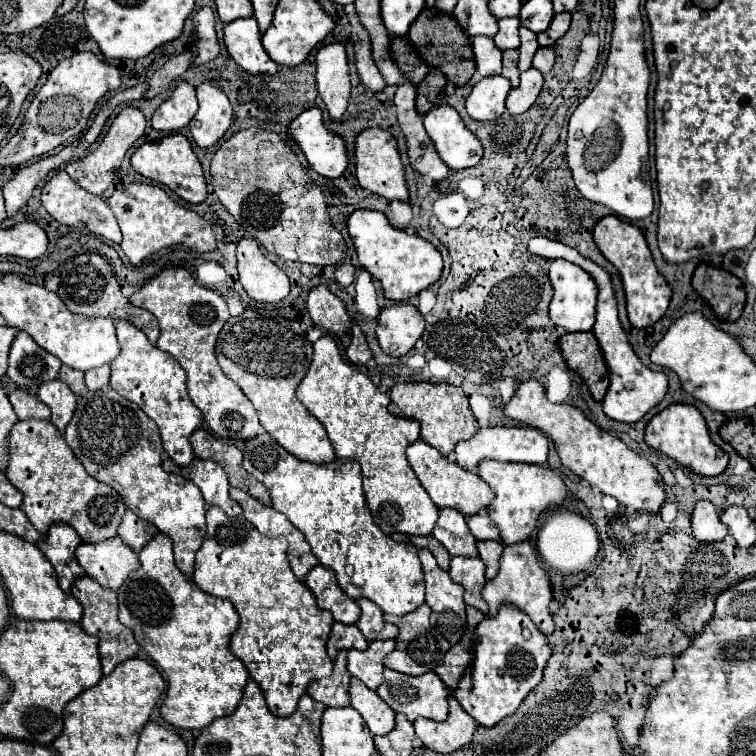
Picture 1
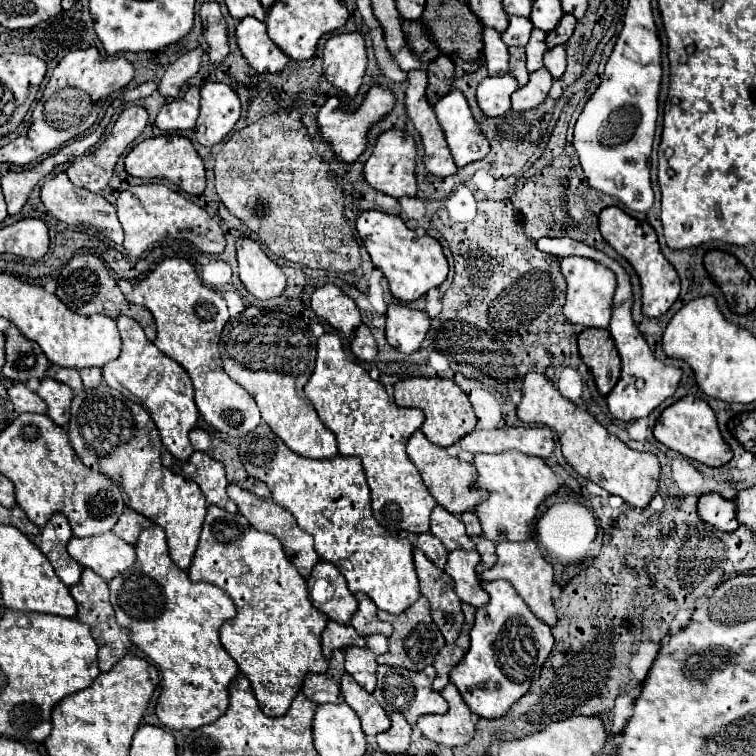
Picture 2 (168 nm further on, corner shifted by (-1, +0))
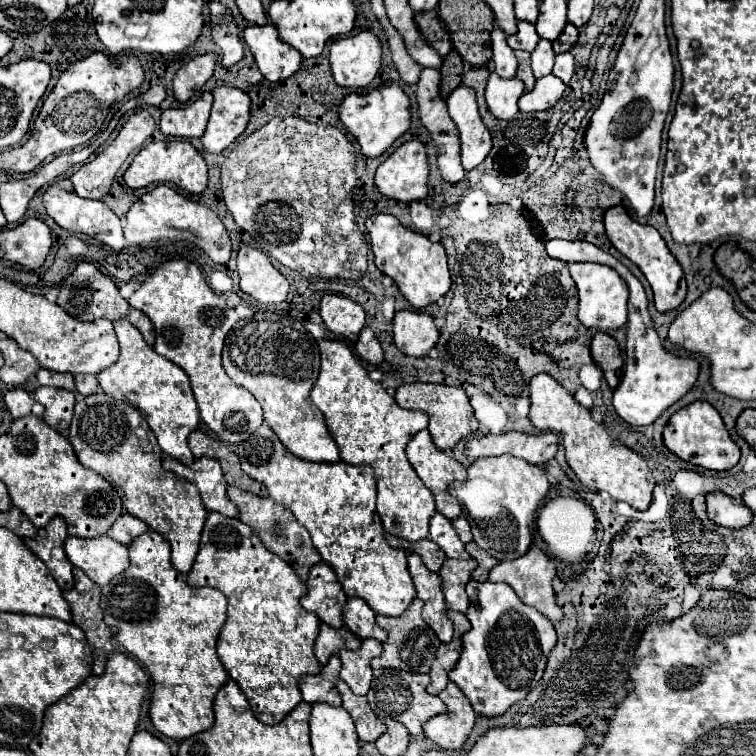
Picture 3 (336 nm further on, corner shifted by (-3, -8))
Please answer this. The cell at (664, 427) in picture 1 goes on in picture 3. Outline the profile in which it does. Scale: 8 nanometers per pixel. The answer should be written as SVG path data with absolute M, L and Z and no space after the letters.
M701 400L681 408L671 416L671 420L663 430L663 442L681 460L707 470L729 470L739 462L741 456L739 446L731 440L729 432L725 430L719 412L709 402L701 402Z

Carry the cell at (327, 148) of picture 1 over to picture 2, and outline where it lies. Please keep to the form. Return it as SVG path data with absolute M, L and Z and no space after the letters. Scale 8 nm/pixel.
M381 84L371 86L369 92L365 94L365 100L355 110L341 108L341 100L337 96L333 96L333 98L329 98L325 102L325 106L317 114L319 130L321 130L323 138L327 138L327 142L331 144L331 150L337 154L337 158L341 158L345 162L353 162L353 160L357 160L365 152L365 148L367 148L367 134L369 134L371 126L381 122L387 114L391 114L393 106L395 106L393 92L387 86L381 86Z

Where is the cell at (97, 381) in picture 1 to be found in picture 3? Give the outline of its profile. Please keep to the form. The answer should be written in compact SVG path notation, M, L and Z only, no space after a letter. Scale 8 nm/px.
M77 374L75 376L75 388L77 392L81 392L83 396L91 396L99 390L99 382L93 374Z

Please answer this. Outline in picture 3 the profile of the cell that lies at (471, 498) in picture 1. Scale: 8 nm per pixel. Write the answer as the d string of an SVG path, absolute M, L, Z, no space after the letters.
M421 430L417 436L413 436L413 440L407 444L407 458L411 462L411 466L415 468L417 476L423 480L423 484L433 492L435 496L435 504L437 504L437 512L441 512L445 518L455 520L463 514L461 504L449 494L449 484L455 480L467 480L467 468L463 464L459 464L451 454L437 450L429 432Z

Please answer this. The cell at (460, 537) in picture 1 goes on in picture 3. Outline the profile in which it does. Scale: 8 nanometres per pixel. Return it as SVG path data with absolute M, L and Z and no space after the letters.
M435 512L429 520L429 538L443 548L447 558L469 558L469 552L465 550L465 544L459 540L459 534L455 532L453 524L439 512Z

